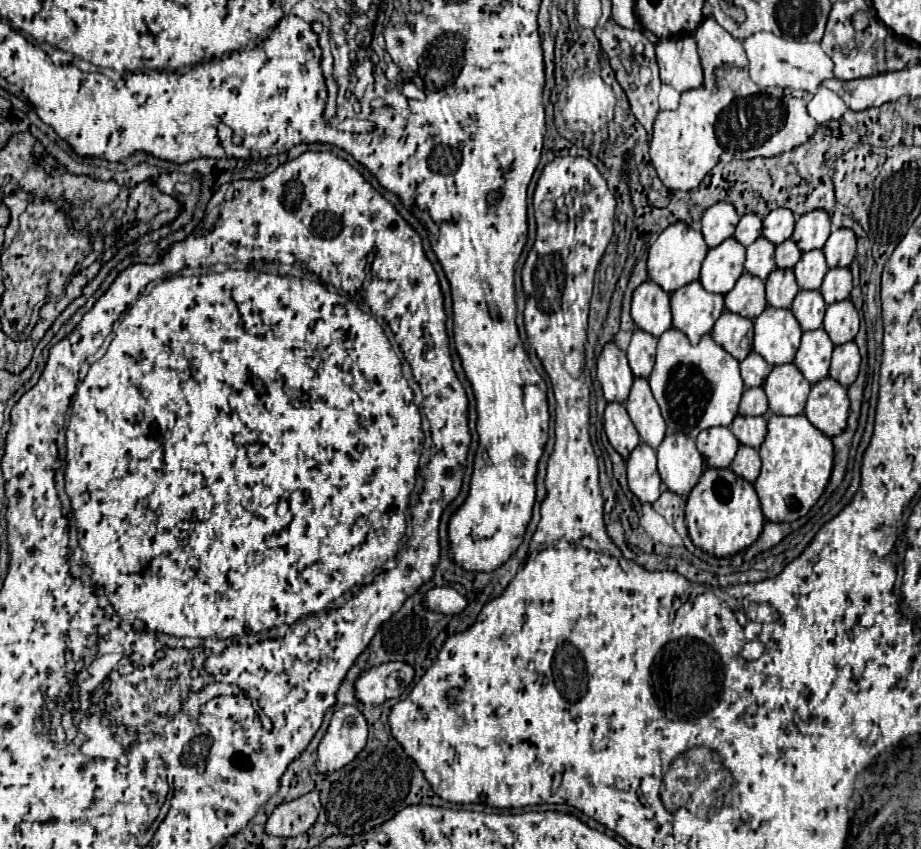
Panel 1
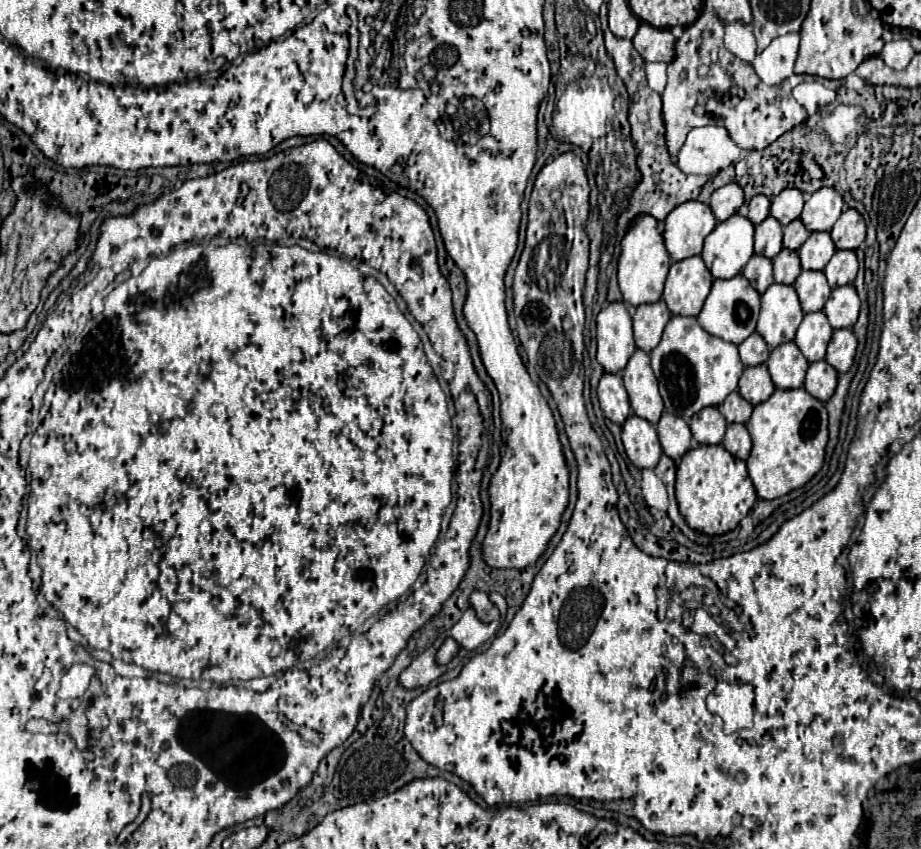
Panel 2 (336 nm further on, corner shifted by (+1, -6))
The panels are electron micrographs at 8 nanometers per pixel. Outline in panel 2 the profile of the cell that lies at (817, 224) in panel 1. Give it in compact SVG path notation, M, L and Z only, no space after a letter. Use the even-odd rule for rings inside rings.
M820 188L806 200L800 218L810 232L830 232L842 210L842 194L834 188Z

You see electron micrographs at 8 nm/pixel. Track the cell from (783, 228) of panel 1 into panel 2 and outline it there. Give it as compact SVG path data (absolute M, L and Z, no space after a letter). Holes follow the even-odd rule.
M788 188L788 190L782 190L778 196L772 198L770 214L782 226L786 226L788 222L800 218L802 206L804 206L804 194L800 190L796 190L796 188Z

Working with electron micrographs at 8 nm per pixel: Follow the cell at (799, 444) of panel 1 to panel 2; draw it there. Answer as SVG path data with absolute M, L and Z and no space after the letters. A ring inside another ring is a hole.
M804 388L776 390L766 402L754 406L746 428L752 436L752 450L746 464L758 498L780 498L790 490L804 486L822 468L828 442L828 414L824 404L818 398L812 398Z

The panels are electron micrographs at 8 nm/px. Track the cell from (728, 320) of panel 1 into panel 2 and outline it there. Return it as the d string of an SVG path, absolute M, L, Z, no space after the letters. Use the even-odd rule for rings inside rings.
M736 274L728 280L716 278L712 282L712 290L696 318L698 318L698 324L712 336L718 336L732 344L740 344L756 330L758 312L760 312L760 294L750 286L750 282L742 274Z

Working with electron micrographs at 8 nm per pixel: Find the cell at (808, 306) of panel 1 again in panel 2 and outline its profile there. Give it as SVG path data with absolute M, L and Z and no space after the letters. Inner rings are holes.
M804 270L796 278L794 288L798 292L802 310L806 314L822 310L826 300L828 300L828 296L830 296L830 292L832 292L832 288L828 286L828 280L824 278L822 270Z

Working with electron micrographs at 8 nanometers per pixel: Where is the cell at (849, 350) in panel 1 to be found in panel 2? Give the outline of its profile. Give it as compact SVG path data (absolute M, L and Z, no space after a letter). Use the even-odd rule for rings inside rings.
M850 328L848 330L834 330L830 344L828 344L828 352L826 352L826 362L832 364L840 374L844 374L852 366L854 354L856 354L854 332Z

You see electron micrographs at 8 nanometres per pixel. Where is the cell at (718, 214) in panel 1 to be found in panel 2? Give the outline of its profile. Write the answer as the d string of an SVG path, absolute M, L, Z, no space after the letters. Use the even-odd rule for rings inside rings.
M734 182L718 188L710 198L710 208L714 210L718 222L724 222L732 214L736 214L742 204L744 204L744 190L740 190L740 186L736 186Z

